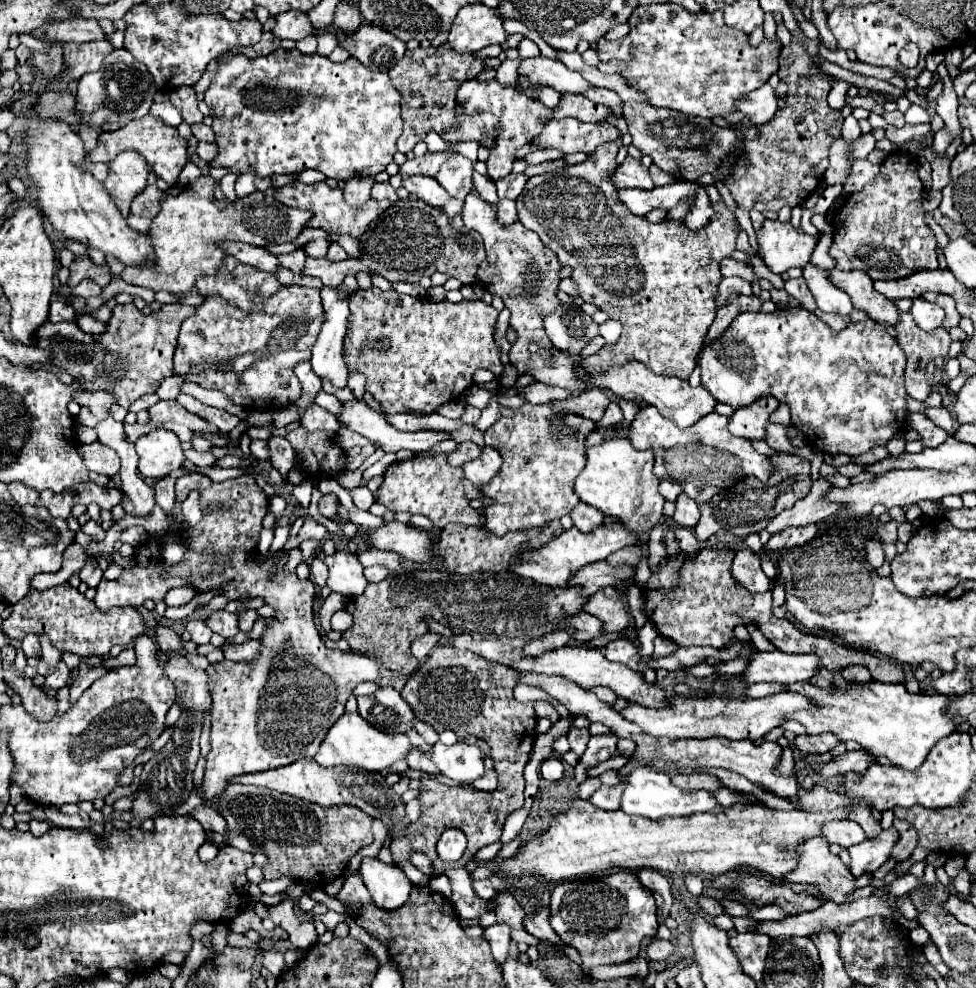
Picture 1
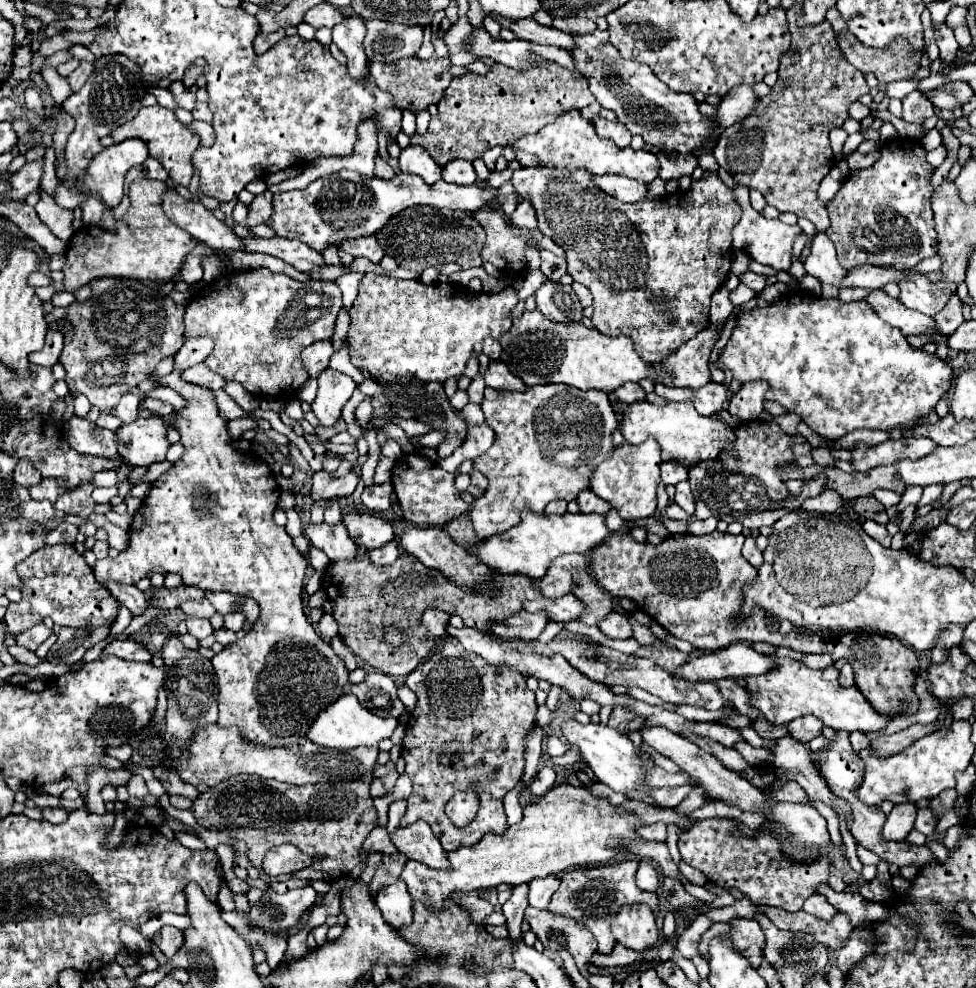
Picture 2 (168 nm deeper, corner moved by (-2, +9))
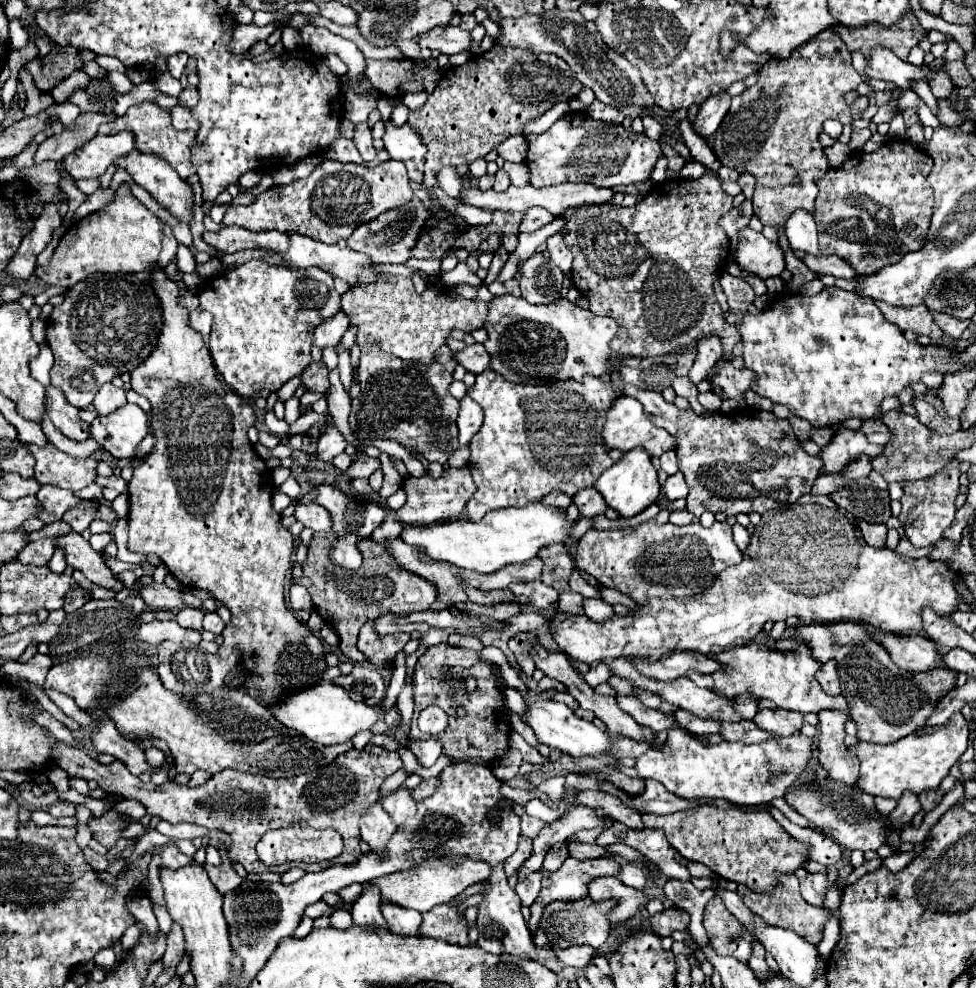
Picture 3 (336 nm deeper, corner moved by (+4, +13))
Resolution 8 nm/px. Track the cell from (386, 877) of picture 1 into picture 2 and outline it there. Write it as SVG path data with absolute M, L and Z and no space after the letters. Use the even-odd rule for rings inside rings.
M397 879L395 883L391 883L387 887L381 887L377 891L375 903L381 909L383 919L395 929L399 929L403 925L409 925L411 919L413 919L411 917L413 899L411 899L411 895L407 891L405 881L401 881L401 879Z

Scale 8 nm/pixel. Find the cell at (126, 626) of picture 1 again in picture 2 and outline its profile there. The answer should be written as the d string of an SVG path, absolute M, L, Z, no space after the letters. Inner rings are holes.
M73 545L43 547L19 563L17 571L23 581L23 599L19 603L9 603L7 607L5 625L11 635L19 635L33 625L39 625L45 617L51 617L57 625L65 627L105 627L117 619L121 603L109 589L97 585L85 557L77 553Z

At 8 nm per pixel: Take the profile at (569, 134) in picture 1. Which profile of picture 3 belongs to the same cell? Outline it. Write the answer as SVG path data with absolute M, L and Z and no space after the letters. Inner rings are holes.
M585 111L567 113L543 135L527 137L527 143L527 167L531 171L533 187L561 183L591 183L595 187L629 185L649 179L661 155L661 145L647 135L625 129L623 125L595 121Z

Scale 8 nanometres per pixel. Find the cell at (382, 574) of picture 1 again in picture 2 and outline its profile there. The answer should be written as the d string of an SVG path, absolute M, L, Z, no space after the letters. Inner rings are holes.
M391 541L389 545L383 545L381 549L369 551L369 559L373 565L391 565L399 557L399 547L397 541Z

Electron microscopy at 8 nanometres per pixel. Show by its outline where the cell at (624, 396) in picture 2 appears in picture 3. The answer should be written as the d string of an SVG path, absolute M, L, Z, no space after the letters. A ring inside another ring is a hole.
M625 385L625 395L637 399L647 415L653 415L653 423L667 429L677 441L677 459L679 469L687 477L689 495L687 495L687 511L695 517L701 513L723 511L727 515L739 513L767 513L769 509L781 509L783 505L795 503L801 495L809 493L815 479L821 475L821 461L803 451L795 433L791 433L791 425L787 419L777 419L771 411L761 411L757 407L745 407L731 415L713 413L713 415L697 415L693 409L677 409L673 403L667 403L661 393L635 389L633 385Z

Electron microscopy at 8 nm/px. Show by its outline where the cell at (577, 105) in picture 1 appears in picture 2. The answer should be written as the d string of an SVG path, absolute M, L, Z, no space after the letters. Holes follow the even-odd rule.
M545 61L545 65L533 65L533 69L529 69L529 73L515 73L513 69L505 69L503 65L493 65L491 73L481 77L481 75L465 75L465 77L455 77L449 85L449 89L445 89L445 95L439 101L439 113L435 119L431 119L429 129L425 135L413 135L411 137L411 145L419 145L425 151L429 151L429 155L433 157L433 161L437 165L447 165L449 161L461 157L467 161L473 161L477 157L481 157L489 147L495 145L513 145L517 139L529 135L529 133L537 133L539 129L543 129L547 123L555 121L561 113L573 111L573 109L583 109L587 105L593 103L593 95L587 89L587 81L581 73L571 73L565 67L559 67L553 61Z

